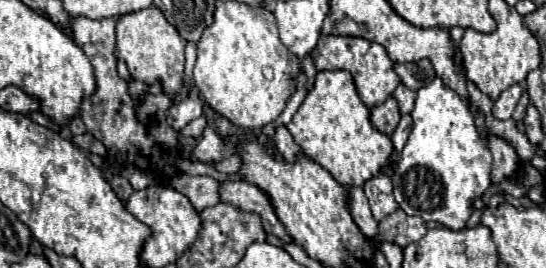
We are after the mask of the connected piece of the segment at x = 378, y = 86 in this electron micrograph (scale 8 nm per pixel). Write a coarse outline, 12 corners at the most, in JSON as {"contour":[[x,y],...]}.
{"contour":[[322,35],[320,71],[352,73],[364,105],[400,83],[386,49],[362,37]]}

